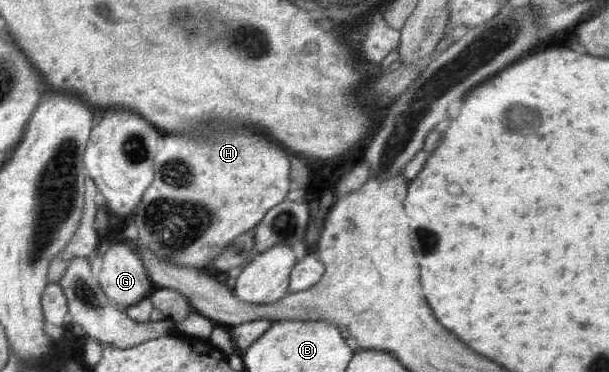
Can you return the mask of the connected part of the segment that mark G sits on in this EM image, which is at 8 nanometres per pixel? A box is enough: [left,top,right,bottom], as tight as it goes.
[97,242,155,308]

